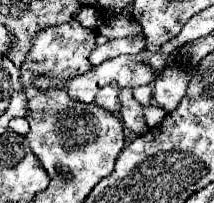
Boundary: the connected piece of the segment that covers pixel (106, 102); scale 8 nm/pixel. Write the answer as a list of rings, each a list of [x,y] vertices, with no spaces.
[[[107,84],[99,90],[97,98],[95,98],[95,104],[99,104],[99,108],[111,112],[111,114],[119,114],[119,100],[117,100],[117,94],[119,94],[119,86],[117,84]]]

